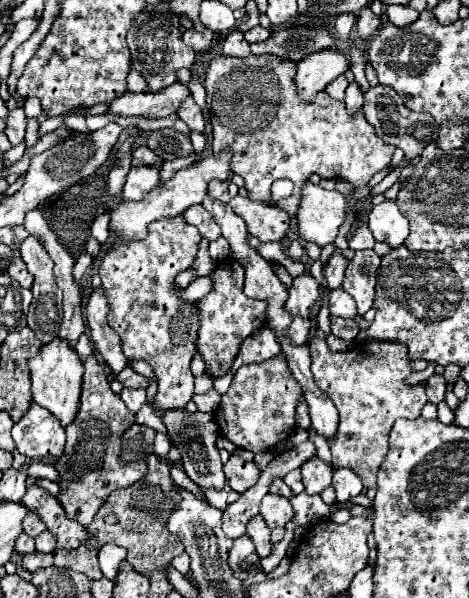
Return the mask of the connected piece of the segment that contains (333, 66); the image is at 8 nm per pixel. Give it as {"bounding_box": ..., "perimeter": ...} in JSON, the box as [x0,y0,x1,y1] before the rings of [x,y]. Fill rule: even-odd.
{"bounding_box":[294,51,348,103],"perimeter":[[[318,51],[316,55],[308,55],[308,59],[300,61],[298,63],[298,71],[296,71],[296,77],[294,77],[294,83],[296,83],[296,93],[298,93],[298,99],[302,103],[314,103],[316,95],[320,91],[326,89],[326,85],[336,79],[338,75],[346,73],[348,71],[348,61],[346,57],[340,53],[340,51]]]}

